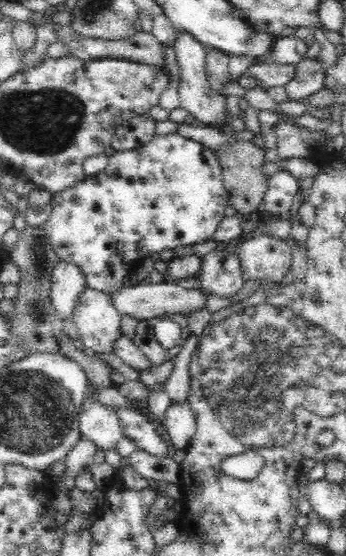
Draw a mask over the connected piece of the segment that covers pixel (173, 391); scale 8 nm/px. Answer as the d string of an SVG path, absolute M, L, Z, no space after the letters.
M191 335L183 343L179 354L173 359L174 368L166 379L164 388L173 404L187 400L190 391L189 365L190 358L198 348L198 337Z

